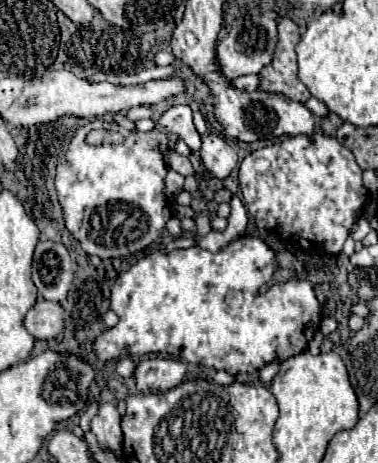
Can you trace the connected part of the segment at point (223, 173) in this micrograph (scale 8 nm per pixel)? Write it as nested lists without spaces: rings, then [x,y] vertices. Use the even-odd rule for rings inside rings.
[[[214,133],[202,137],[200,159],[202,159],[204,167],[208,169],[208,173],[218,179],[226,179],[238,163],[236,151],[222,137],[218,137]]]

